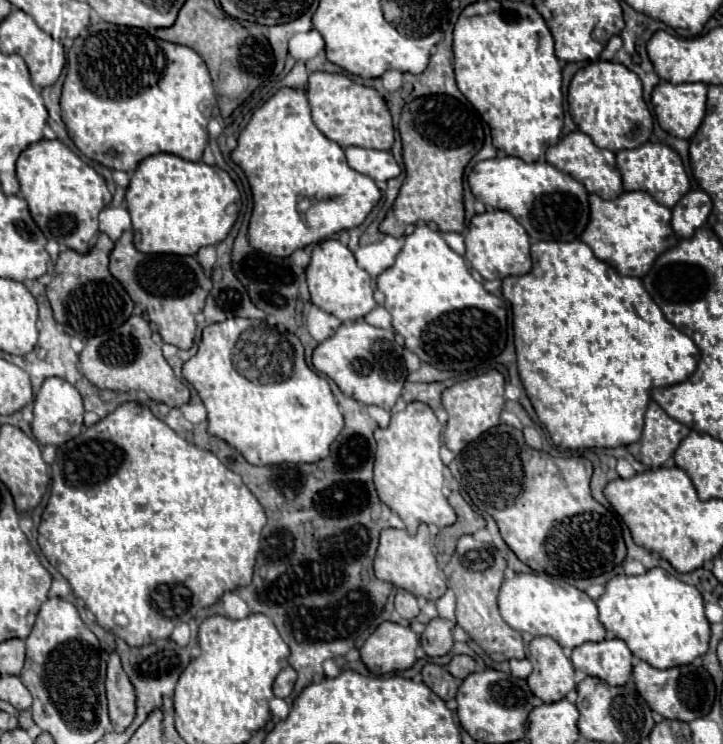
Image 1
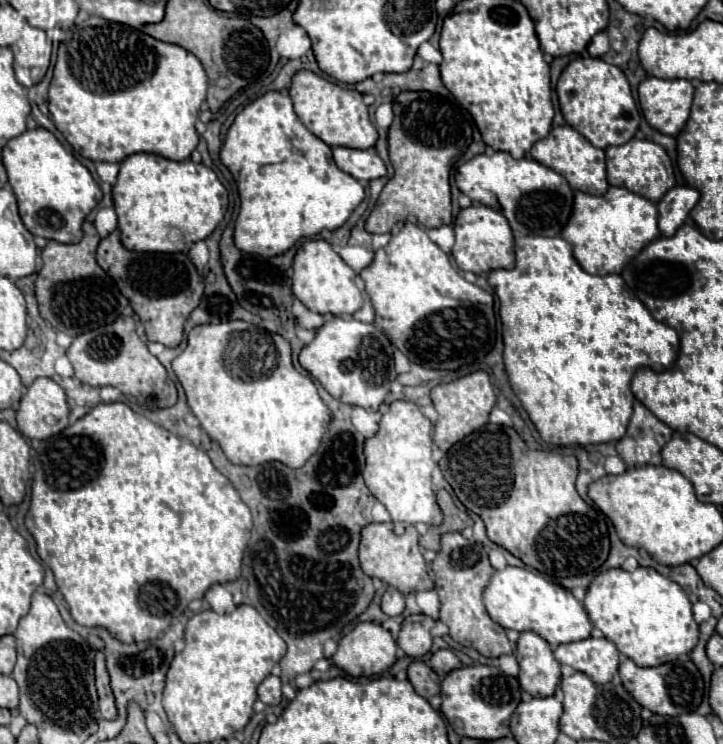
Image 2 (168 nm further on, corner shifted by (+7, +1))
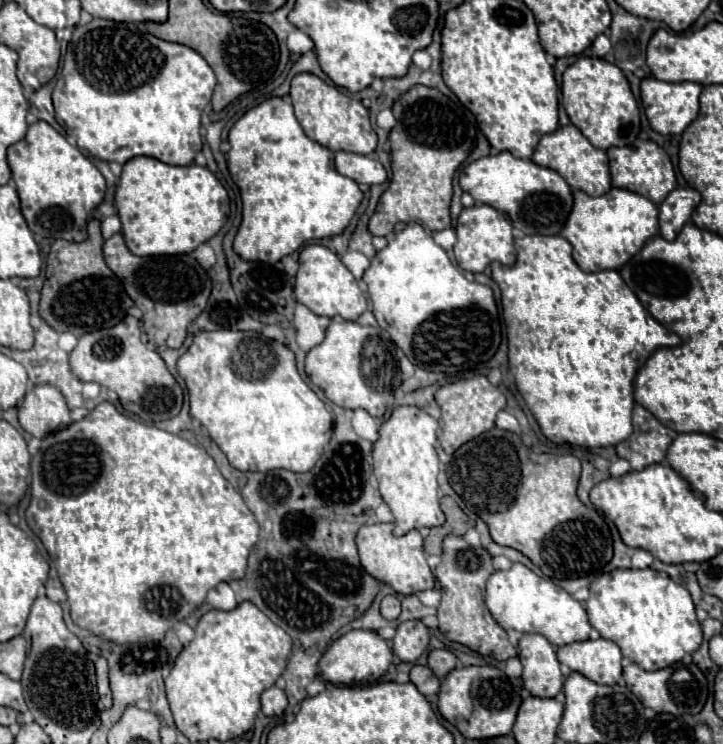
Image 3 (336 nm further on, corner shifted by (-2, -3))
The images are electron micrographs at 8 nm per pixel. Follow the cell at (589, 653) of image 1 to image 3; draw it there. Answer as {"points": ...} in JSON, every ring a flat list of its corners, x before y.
{"points":[[605,638,583,640,561,646,557,650,557,658,573,672,583,674,597,684,613,686,623,674,621,650,615,642]]}

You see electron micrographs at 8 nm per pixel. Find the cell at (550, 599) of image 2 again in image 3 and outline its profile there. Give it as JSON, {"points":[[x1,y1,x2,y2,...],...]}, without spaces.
{"points":[[513,564,511,570,497,570,487,582,485,604,491,616,505,628,517,632,543,634,553,646,565,646,571,642,587,640,591,624,581,602,577,602,567,590,555,586,549,578,541,578,523,564]]}

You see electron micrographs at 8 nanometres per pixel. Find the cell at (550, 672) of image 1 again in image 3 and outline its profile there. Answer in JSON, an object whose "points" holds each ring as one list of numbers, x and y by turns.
{"points":[[523,634,519,640,523,684,537,698,555,698,563,688,563,674,555,648,541,634]]}

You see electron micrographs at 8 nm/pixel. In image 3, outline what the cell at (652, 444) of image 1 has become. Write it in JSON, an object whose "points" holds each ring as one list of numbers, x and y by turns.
{"points":[[635,404,633,434,617,444,617,454,619,458,625,458,633,470,643,470,645,466,665,460,667,448,675,440,675,436,677,432,663,426,641,404]]}

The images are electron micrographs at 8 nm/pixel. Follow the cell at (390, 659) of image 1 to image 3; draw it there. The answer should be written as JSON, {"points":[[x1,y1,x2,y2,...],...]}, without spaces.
{"points":[[351,630,337,638,327,652,323,654,319,668,321,676,327,682,335,684,355,684,355,682,373,682,381,678,393,664,393,650,387,640,383,640,375,630]]}

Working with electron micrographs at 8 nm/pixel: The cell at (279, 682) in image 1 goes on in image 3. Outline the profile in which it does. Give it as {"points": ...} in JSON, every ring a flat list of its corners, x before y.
{"points":[[271,686,261,694,261,710,263,710,263,714,267,714,267,716,283,716,285,708,287,708,287,694,281,688]]}

